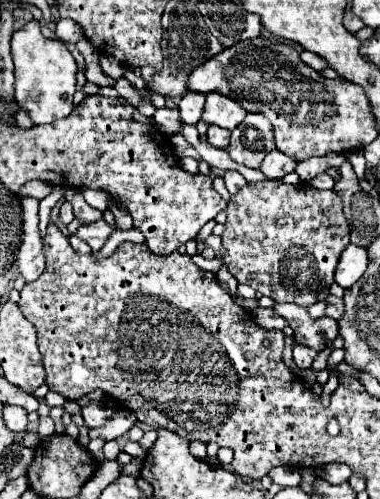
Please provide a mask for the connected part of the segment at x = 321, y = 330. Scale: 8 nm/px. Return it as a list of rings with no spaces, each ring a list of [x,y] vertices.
[[[275,304],[273,310],[289,320],[289,326],[295,330],[295,340],[307,344],[309,348],[321,352],[329,340],[335,340],[339,326],[333,318],[311,318],[307,308],[295,304]]]

